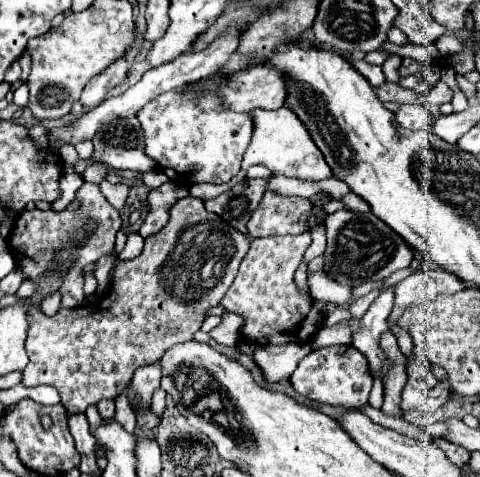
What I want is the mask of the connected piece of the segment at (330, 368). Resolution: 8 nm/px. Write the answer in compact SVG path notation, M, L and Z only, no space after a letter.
M329 346L313 350L309 356L305 356L297 370L291 374L293 388L307 396L309 400L325 402L331 406L343 406L343 408L359 408L367 402L373 378L369 374L367 358L353 346Z

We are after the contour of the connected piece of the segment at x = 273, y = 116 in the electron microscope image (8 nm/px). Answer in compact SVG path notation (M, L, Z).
M285 106L277 110L265 110L255 108L249 112L253 120L253 138L251 144L243 156L241 168L247 170L249 166L261 164L271 170L271 174L283 174L285 178L299 178L299 180L325 180L331 176L331 168L327 166L325 158L321 156L319 148L313 144L309 132L305 132L305 126L293 112L289 112Z

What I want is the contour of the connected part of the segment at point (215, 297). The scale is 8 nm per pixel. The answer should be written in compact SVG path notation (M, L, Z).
M185 196L177 200L169 210L169 222L157 234L145 238L143 252L137 258L115 264L113 280L103 300L71 310L61 308L55 316L45 316L37 306L27 308L29 336L25 340L25 350L29 364L23 368L21 384L55 386L69 414L85 412L87 406L97 404L103 398L115 400L121 392L125 392L139 366L153 364L167 348L193 340L193 334L201 328L207 310L217 306L231 286L249 244L251 242L241 232L231 228L217 214L207 212L201 198Z

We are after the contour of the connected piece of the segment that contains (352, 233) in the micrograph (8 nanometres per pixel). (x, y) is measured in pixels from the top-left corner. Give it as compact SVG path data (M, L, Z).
M339 210L325 218L327 228L327 250L323 254L327 274L349 286L359 286L369 280L381 280L393 272L407 268L413 260L411 246L385 222L381 222L373 212L351 212Z

